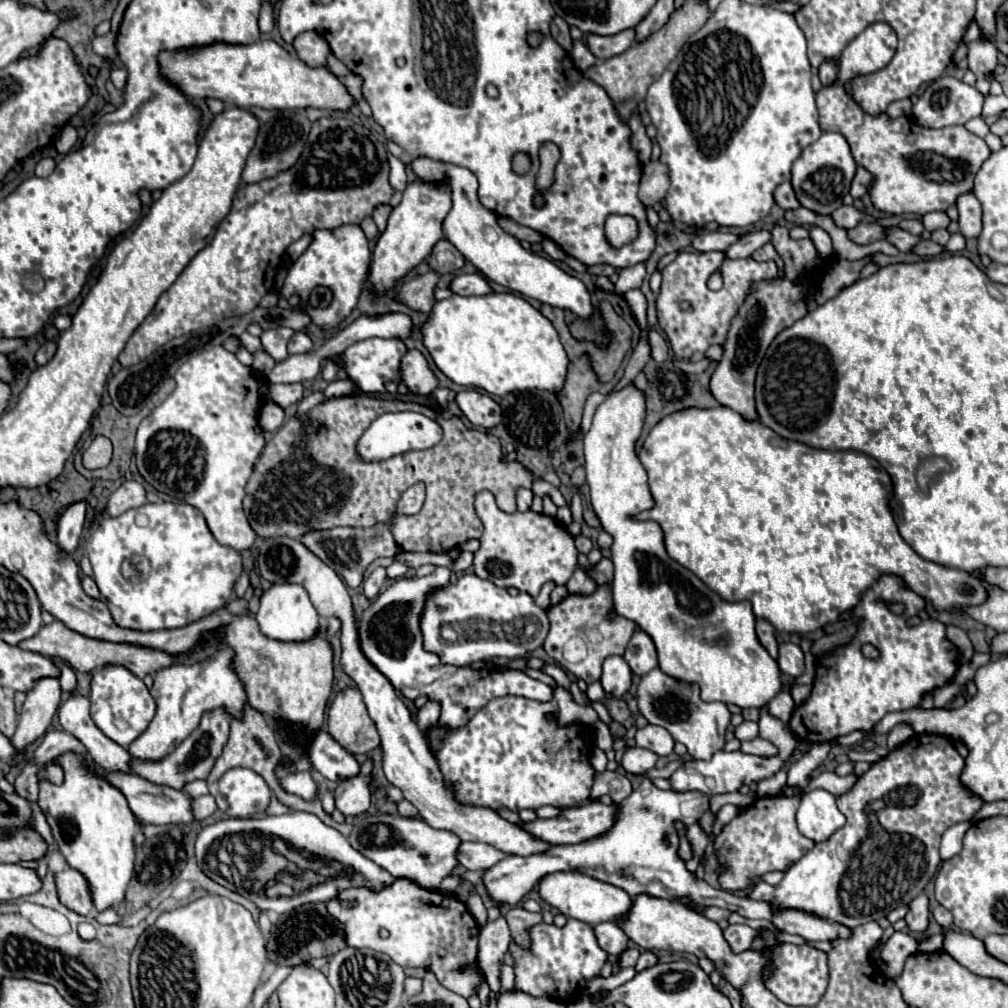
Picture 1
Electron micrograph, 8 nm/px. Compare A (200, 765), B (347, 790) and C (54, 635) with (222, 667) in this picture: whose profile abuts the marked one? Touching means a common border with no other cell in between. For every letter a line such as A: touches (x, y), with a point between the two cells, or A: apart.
A: touches (185, 737)
B: apart
C: touches (162, 668)

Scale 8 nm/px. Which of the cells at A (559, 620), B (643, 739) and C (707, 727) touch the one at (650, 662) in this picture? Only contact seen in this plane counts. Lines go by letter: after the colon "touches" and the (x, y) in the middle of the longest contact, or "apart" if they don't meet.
A: touches (629, 639)
B: apart
C: touches (648, 671)

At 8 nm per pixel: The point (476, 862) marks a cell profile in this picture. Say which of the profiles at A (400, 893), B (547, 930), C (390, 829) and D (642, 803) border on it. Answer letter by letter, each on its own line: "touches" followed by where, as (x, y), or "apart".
A: apart
B: apart
C: touches (457, 853)
D: touches (495, 863)

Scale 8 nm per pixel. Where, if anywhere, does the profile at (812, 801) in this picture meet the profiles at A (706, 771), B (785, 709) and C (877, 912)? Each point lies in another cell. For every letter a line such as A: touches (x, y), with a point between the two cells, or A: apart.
A: apart
B: apart
C: touches (841, 827)

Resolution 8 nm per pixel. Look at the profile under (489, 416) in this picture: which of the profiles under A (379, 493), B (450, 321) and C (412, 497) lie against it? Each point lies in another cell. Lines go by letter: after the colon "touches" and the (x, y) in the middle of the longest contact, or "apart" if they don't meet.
A: touches (482, 428)
B: touches (480, 390)
C: apart

